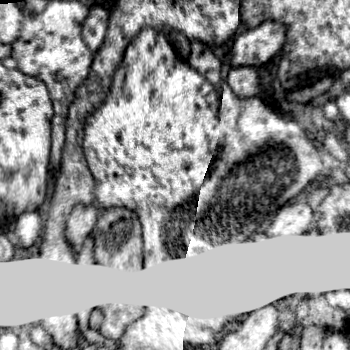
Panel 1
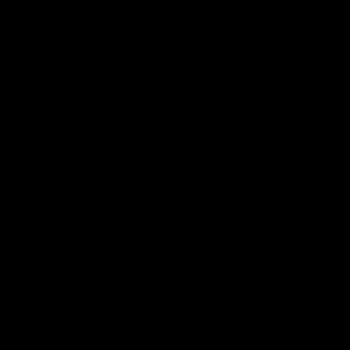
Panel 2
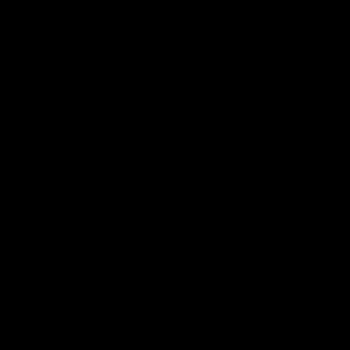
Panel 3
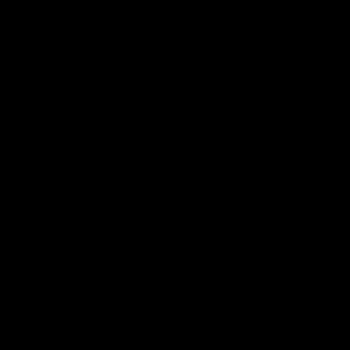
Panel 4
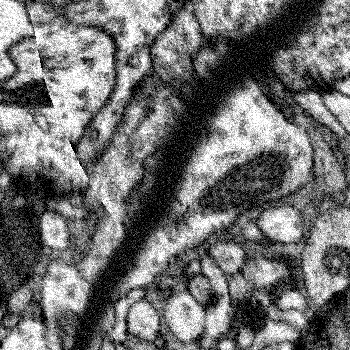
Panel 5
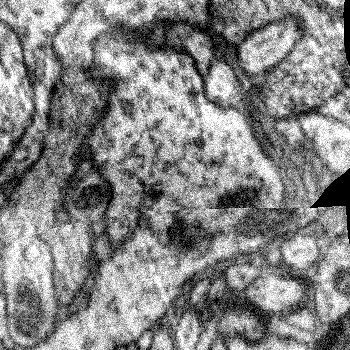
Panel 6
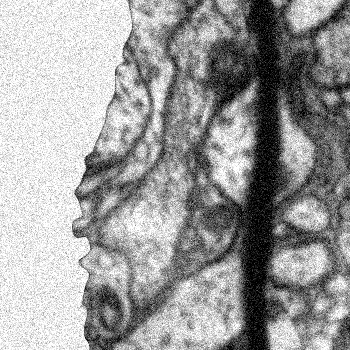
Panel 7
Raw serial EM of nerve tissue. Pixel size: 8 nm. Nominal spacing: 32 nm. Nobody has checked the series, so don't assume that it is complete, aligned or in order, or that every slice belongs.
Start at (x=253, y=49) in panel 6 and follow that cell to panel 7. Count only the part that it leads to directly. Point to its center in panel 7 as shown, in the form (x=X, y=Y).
(x=313, y=7)

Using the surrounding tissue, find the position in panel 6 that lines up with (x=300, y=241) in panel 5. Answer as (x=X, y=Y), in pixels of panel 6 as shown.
(x=311, y=264)

